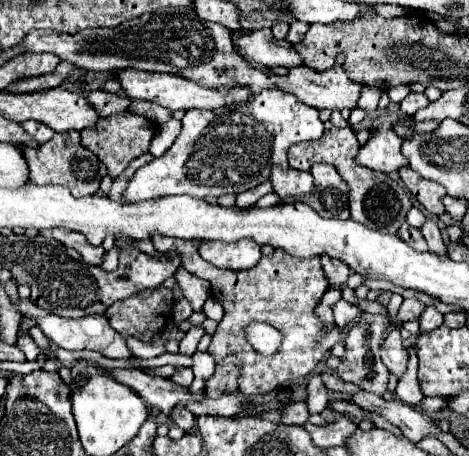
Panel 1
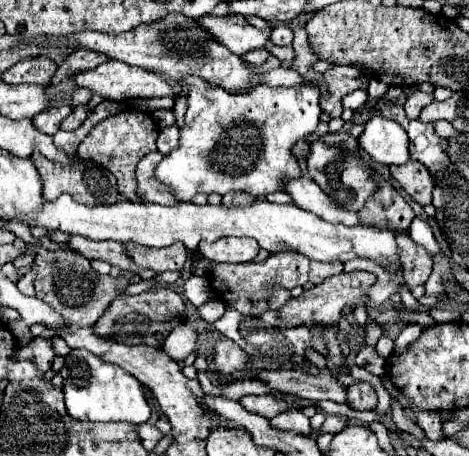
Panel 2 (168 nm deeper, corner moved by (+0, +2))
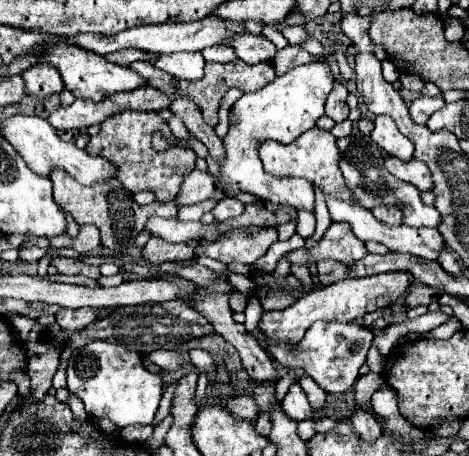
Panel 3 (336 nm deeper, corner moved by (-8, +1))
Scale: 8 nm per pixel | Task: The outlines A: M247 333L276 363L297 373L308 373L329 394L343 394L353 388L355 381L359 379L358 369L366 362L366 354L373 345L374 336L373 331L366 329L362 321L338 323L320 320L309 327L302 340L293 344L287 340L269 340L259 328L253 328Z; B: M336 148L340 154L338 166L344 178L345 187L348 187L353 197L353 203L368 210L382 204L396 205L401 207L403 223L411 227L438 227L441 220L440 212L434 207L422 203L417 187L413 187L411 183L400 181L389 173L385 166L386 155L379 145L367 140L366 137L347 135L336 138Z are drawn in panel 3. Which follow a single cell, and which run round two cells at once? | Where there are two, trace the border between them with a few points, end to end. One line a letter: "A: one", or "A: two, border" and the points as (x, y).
A: one
B: one

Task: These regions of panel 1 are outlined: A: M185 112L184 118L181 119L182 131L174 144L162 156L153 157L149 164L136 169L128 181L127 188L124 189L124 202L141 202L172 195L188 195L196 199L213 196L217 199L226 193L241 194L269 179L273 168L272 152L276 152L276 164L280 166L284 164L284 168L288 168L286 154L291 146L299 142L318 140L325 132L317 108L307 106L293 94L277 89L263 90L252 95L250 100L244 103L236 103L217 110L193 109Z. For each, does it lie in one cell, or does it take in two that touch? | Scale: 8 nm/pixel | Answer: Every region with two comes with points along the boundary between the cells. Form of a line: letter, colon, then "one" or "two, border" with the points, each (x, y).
A: one

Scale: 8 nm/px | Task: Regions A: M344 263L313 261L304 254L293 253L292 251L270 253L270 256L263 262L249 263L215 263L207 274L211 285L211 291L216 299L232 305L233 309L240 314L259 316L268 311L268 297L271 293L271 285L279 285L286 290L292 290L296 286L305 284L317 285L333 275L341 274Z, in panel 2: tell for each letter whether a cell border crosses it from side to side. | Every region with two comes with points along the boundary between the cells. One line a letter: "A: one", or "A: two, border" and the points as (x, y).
A: one

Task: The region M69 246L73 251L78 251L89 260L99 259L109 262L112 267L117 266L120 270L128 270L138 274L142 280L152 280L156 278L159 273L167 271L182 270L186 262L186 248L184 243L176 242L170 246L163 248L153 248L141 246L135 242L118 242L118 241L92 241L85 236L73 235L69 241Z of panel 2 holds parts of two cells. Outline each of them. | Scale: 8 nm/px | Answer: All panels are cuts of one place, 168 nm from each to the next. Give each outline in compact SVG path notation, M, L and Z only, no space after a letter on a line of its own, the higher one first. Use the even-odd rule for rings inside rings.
M73 235L69 241L73 251L78 251L89 260L99 259L109 262L112 267L117 266L120 270L128 270L138 274L142 280L152 280L158 276L158 272L151 269L139 269L133 263L131 257L125 254L125 243L118 241L92 241L85 236Z
M135 242L125 243L125 254L131 257L139 269L151 269L161 273L182 270L186 262L184 243L176 242L163 248L141 246Z

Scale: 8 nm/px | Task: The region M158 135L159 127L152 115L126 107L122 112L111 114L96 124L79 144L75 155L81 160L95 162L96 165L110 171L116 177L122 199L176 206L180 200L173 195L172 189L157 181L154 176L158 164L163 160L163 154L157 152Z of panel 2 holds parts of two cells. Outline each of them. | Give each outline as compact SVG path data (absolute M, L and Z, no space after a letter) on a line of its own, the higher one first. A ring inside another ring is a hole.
M126 107L118 114L111 114L101 120L82 140L75 153L81 160L95 162L106 168L116 177L119 194L122 199L131 202L142 202L137 195L136 168L137 162L144 155L157 151L159 127L152 115L132 107Z
M154 151L148 155L144 155L144 157L137 162L137 195L141 197L142 202L145 203L176 206L180 200L173 195L172 189L169 189L163 182L157 181L154 176L161 160L163 160L163 154Z

